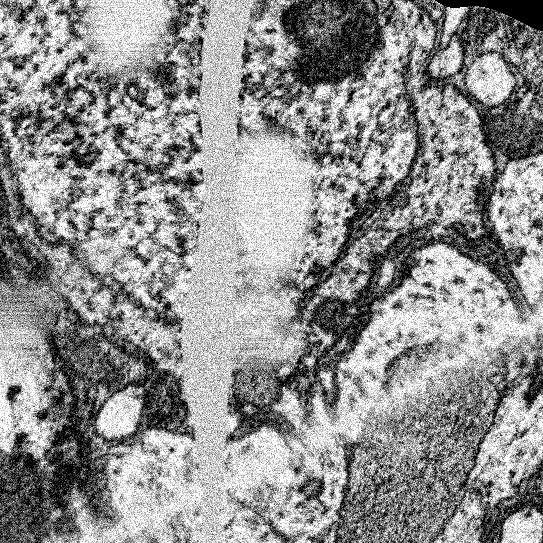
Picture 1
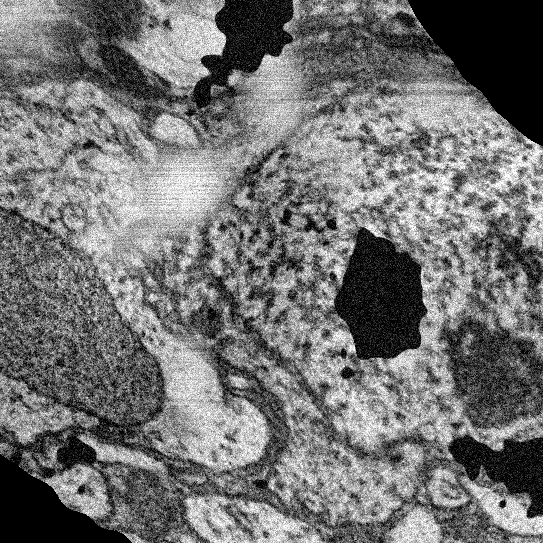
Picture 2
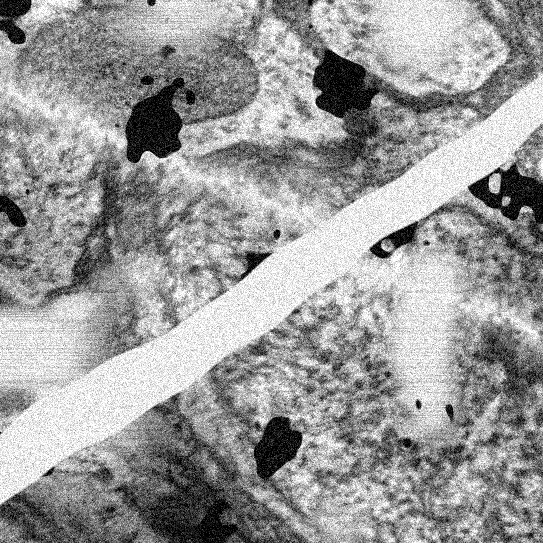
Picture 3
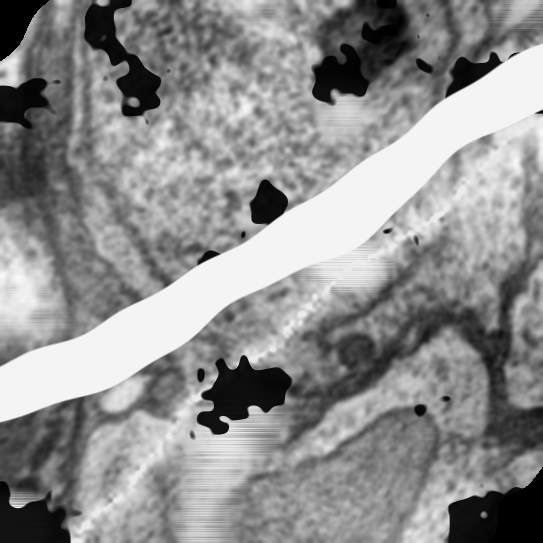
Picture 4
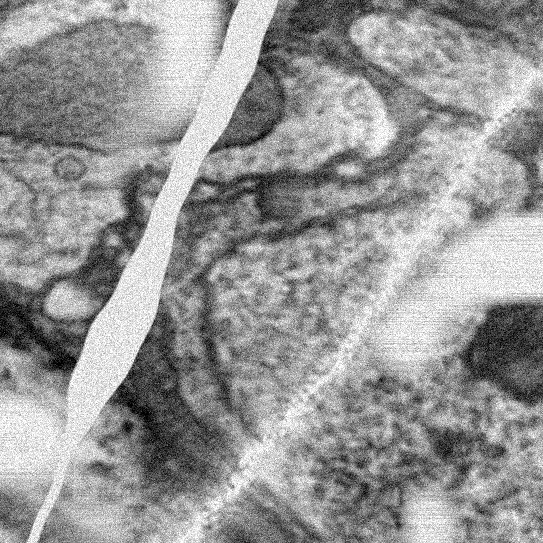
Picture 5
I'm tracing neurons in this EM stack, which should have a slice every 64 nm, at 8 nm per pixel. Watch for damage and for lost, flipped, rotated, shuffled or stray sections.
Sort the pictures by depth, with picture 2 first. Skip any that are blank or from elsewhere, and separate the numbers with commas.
2, 5, 1, 4, 3

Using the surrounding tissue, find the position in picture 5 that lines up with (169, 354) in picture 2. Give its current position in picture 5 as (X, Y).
(261, 159)

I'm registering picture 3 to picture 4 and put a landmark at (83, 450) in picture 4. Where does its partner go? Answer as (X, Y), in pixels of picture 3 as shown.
(12, 300)

